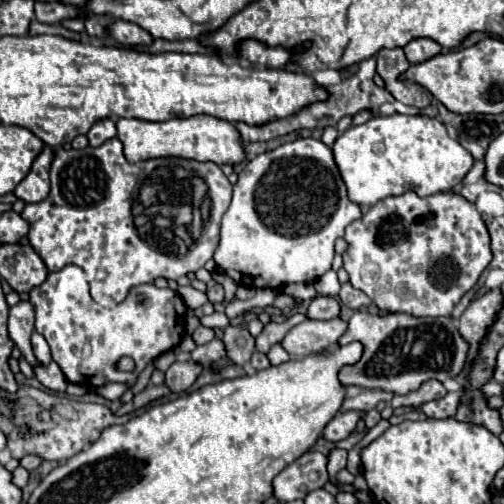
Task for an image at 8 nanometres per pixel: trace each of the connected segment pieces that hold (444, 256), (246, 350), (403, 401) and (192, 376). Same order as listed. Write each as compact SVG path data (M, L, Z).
M407 191L399 197L387 197L383 201L379 201L377 205L373 205L361 219L353 221L347 229L345 229L345 241L347 241L347 249L343 253L343 267L349 273L349 281L355 289L367 293L375 305L381 311L389 311L389 313L409 313L415 317L449 317L453 307L459 303L459 299L477 283L477 279L481 277L481 273L487 269L489 261L491 261L491 249L489 249L489 233L487 227L479 215L479 211L475 209L473 203L469 203L467 199L455 195L455 193L435 193L429 197L419 197L415 191Z
M247 323L227 325L223 343L227 349L227 359L235 365L245 365L255 351L255 337L249 333Z
M431 379L431 381L425 381L417 391L411 391L409 395L395 395L391 405L393 405L393 409L403 407L403 405L425 405L425 403L441 399L445 395L447 395L445 387L439 381Z
M175 361L165 373L165 385L175 393L183 393L197 381L201 371L203 371L203 367L199 363L193 363L193 361L191 363L179 363L179 361Z

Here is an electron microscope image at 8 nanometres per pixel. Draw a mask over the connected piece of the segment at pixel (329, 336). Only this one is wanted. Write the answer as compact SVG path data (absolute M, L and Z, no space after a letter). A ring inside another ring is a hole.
M305 319L303 323L289 329L289 333L283 337L281 347L295 359L301 359L309 353L319 353L331 347L339 341L339 337L345 333L347 323L343 319L331 319L331 321L313 321Z

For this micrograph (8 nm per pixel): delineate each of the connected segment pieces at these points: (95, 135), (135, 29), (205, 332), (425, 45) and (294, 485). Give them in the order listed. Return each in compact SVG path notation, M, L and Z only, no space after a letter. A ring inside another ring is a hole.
M103 119L103 121L97 121L89 133L87 133L87 139L89 139L89 145L91 147L101 147L101 143L113 139L117 135L117 127L115 127L115 121L111 119Z
M115 19L111 21L111 25L107 27L109 35L121 43L121 45L149 45L153 41L151 33L141 29L139 25L135 23L129 23L129 21L123 21L123 19Z
M199 325L199 327L195 329L195 333L193 333L193 339L195 339L197 345L205 345L205 343L209 343L209 341L215 339L215 331L209 329L209 327Z
M421 37L421 39L413 39L411 43L407 43L407 45L403 47L403 51L405 51L405 57L409 59L409 63L411 63L411 65L417 65L417 63L429 61L431 57L443 53L443 47L437 45L437 43L431 41L431 39Z
M309 451L301 455L273 479L275 497L287 503L303 499L313 489L321 489L329 481L327 461L327 455L319 451Z

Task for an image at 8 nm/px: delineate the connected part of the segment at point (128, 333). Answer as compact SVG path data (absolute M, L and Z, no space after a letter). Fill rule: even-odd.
M77 265L49 273L45 283L31 289L29 301L37 315L35 331L47 339L53 361L61 367L67 381L83 387L123 383L131 389L145 365L175 349L185 335L187 305L177 291L157 289L151 283L139 285L131 289L123 303L107 309L91 299L85 271ZM121 357L131 357L135 369L129 373L115 371L115 363Z

